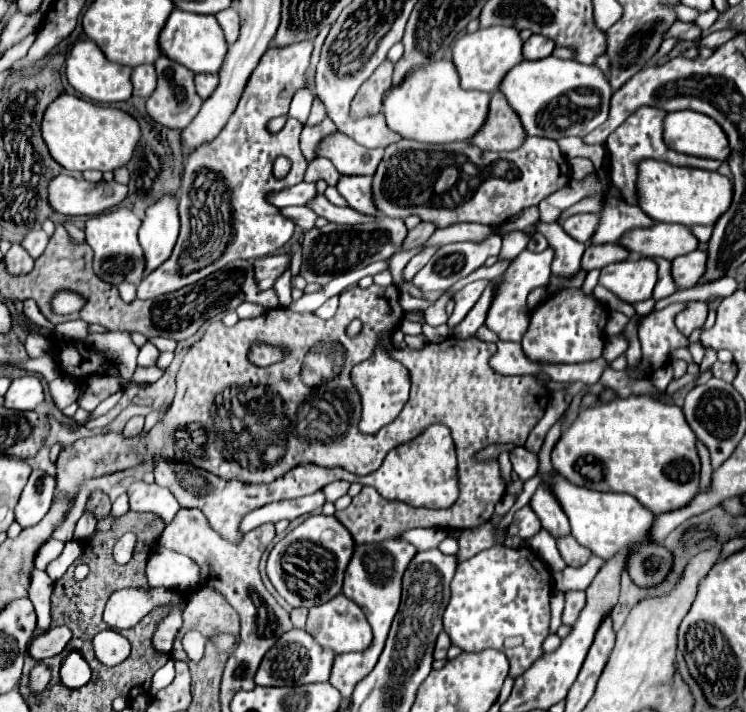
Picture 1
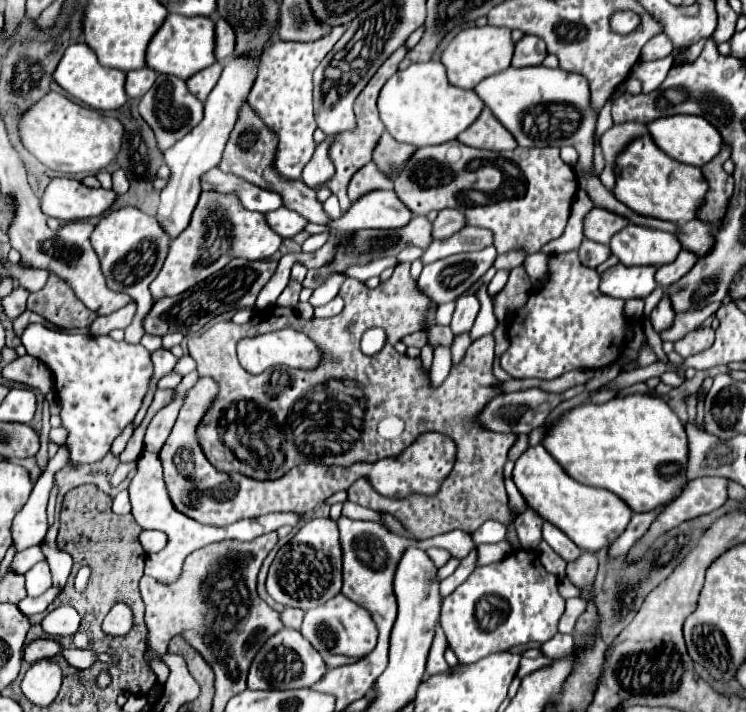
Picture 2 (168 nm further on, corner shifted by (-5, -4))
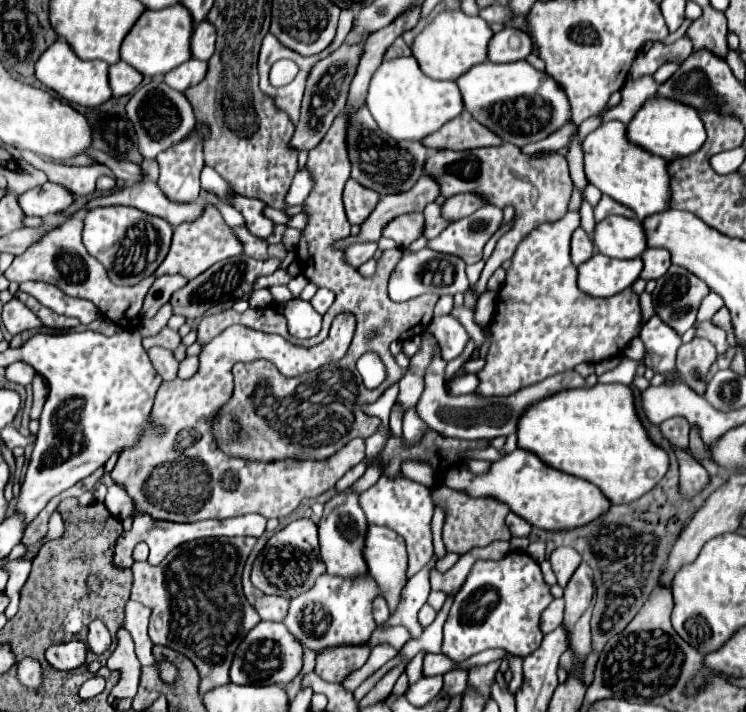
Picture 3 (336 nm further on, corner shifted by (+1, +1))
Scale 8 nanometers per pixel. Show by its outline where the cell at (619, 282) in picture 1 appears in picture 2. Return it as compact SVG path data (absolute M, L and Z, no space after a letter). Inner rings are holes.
M614 265L600 277L600 291L618 299L646 299L656 289L656 267L626 267Z

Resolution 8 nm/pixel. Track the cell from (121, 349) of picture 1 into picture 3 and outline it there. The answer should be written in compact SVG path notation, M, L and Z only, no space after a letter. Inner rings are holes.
M108 206L90 210L86 214L82 240L88 254L94 256L108 270L108 276L114 284L134 286L142 278L154 274L158 264L162 264L162 260L166 258L172 240L172 226L166 224L166 220L162 218L140 212L138 208Z

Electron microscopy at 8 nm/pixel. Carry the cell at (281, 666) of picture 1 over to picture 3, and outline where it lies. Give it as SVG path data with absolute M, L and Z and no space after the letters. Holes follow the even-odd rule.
M260 622L246 634L238 646L232 666L230 682L234 684L286 684L300 674L302 644L288 632L282 622Z

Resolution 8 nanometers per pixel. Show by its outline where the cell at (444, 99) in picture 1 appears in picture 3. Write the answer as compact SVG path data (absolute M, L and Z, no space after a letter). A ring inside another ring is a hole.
M412 56L392 58L378 66L370 82L366 106L378 126L394 140L422 140L464 110L458 86L454 82L438 82L428 78Z

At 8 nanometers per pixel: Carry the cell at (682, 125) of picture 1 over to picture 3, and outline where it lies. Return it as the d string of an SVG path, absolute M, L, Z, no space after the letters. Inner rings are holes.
M652 96L644 102L644 106L628 122L626 132L628 132L628 140L632 144L638 144L644 150L648 150L654 156L660 156L664 160L688 156L688 154L696 152L706 140L704 124L694 108L690 108L688 104L682 104L682 102L676 102L676 100L664 100L660 96Z

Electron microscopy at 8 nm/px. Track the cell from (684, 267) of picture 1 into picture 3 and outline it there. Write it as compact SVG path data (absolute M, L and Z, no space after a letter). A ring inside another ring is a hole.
M646 248L646 252L642 254L642 274L640 278L644 280L658 280L668 268L670 268L670 254L662 248Z

